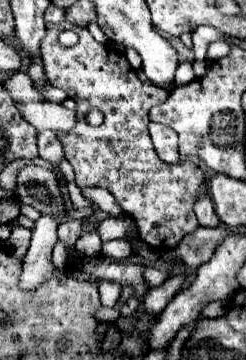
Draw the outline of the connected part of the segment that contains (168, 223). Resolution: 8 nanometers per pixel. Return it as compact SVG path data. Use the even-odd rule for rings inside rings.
M48 22L40 52L50 84L62 88L68 98L78 104L76 126L70 132L58 132L66 158L74 166L76 186L108 188L122 210L132 216L138 234L150 248L156 252L174 248L186 234L198 228L192 206L202 192L204 172L190 160L168 166L156 156L148 136L148 112L152 106L164 102L168 92L154 84L142 84L122 52L98 44L88 28L70 22ZM62 30L74 30L80 38L78 44L72 48L62 46L58 42L58 32ZM92 108L98 108L104 114L104 124L100 128L84 122Z

